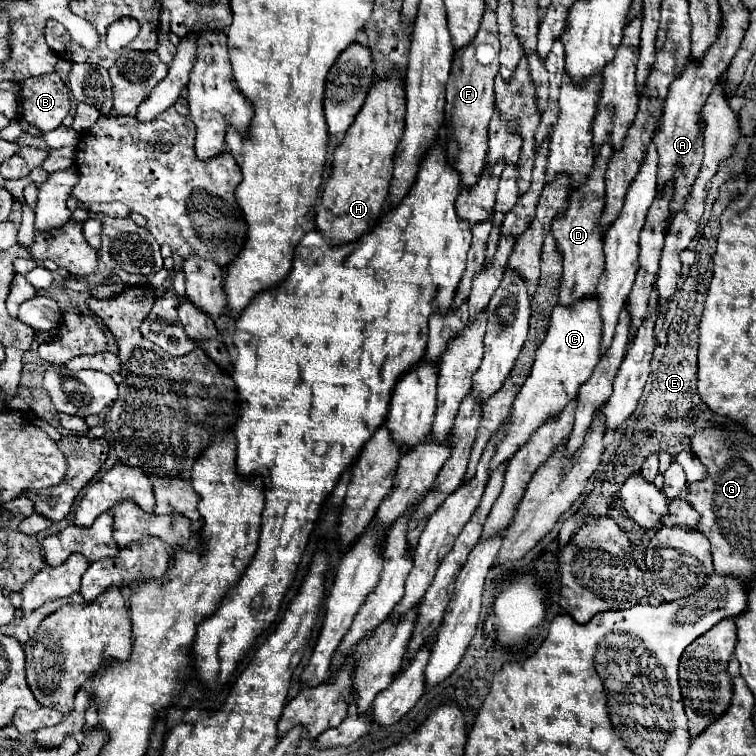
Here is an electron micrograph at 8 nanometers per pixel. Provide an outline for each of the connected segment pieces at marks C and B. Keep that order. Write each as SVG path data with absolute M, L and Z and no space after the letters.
M593 296L575 302L571 308L561 304L555 306L547 336L537 350L531 374L513 402L513 412L507 420L507 428L503 428L505 436L497 444L497 450L491 458L489 464L491 472L501 464L509 462L515 456L515 452L529 442L531 434L539 426L543 426L549 420L555 420L559 412L563 412L563 408L577 398L579 388L591 378L593 368L599 362L599 344L601 344L601 320L599 320L599 304Z
M57 72L25 80L21 84L19 98L23 106L23 118L41 132L59 128L71 106L69 88Z

